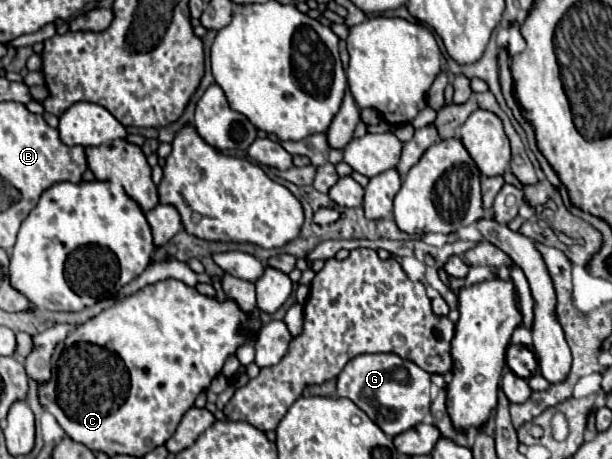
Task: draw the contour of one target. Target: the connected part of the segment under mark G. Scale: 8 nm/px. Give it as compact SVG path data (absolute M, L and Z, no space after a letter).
M393 353L357 355L337 377L337 395L351 399L391 437L423 421L431 407L429 387L431 377L427 371L421 371L413 361L405 361Z

